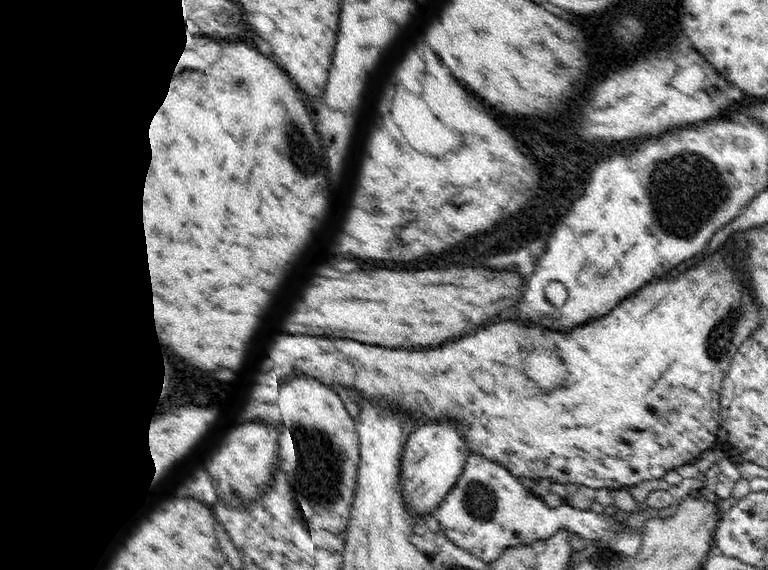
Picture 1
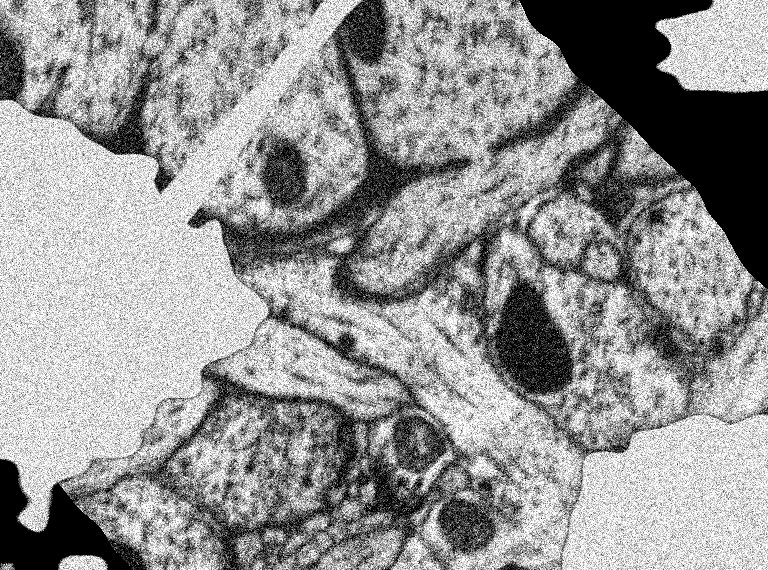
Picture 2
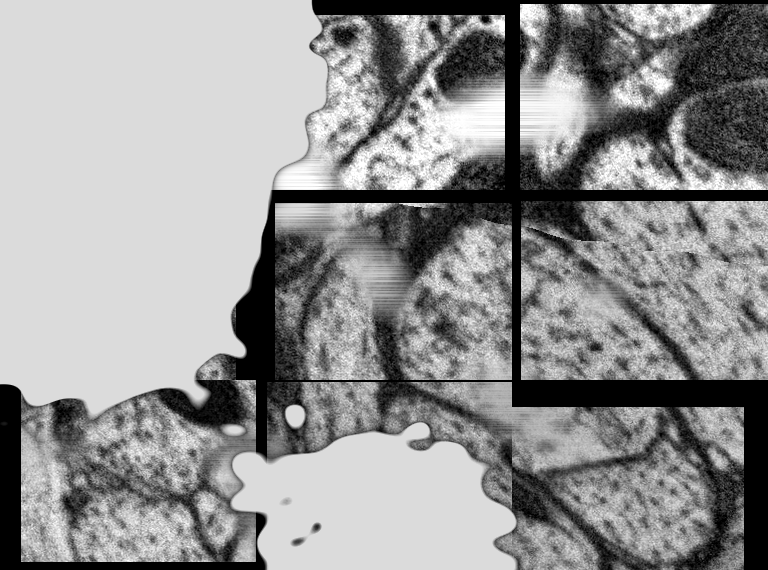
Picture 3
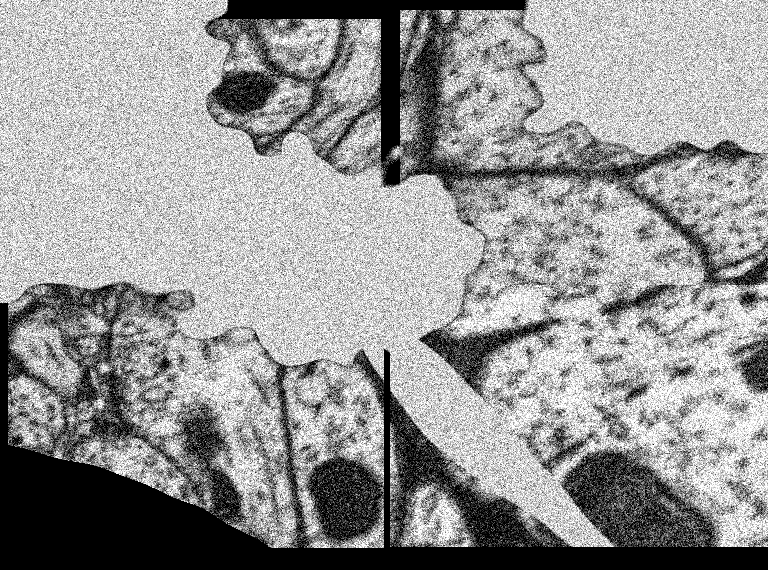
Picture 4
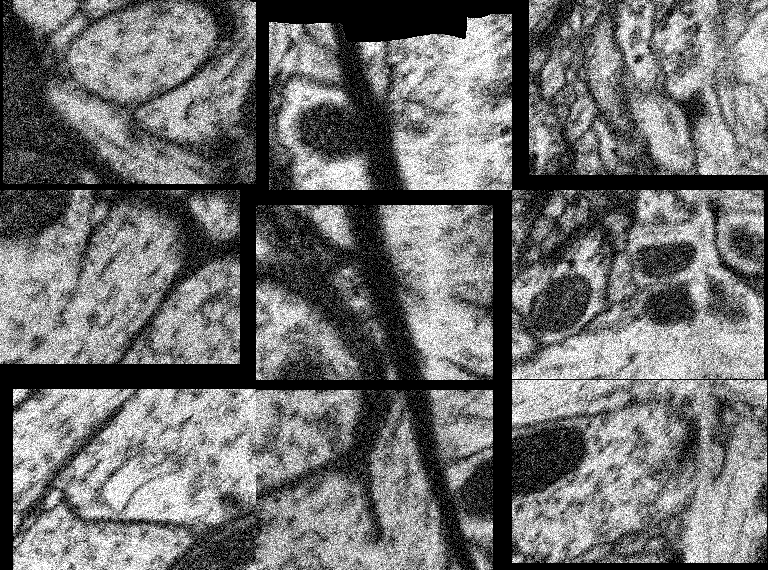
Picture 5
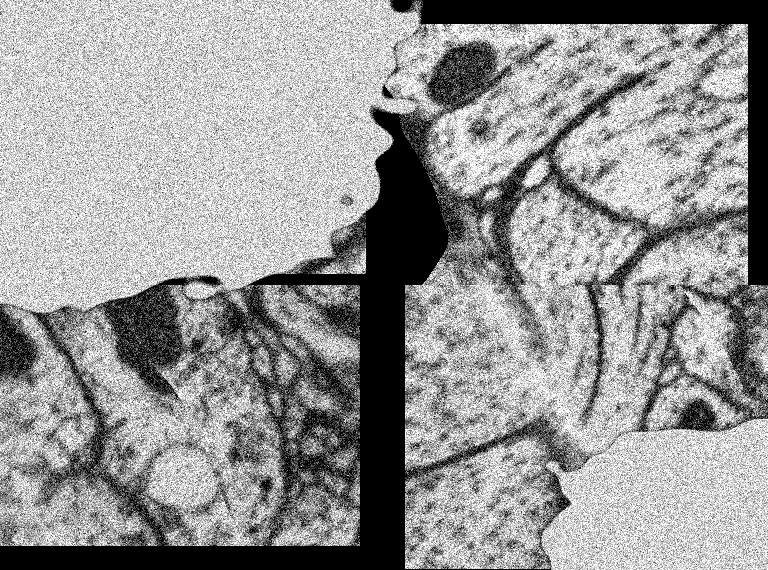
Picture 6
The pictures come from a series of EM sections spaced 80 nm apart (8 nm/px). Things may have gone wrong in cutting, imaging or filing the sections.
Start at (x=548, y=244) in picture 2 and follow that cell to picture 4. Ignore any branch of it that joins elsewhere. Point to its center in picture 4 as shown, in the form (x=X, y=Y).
(x=302, y=40)

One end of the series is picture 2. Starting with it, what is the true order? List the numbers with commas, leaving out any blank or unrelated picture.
2, 5, 3, 1, 4, 6

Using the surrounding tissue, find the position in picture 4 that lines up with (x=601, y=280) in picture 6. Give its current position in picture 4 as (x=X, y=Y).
(x=694, y=157)

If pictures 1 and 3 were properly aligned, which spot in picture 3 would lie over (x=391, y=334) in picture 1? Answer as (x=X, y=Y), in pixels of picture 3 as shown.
(x=307, y=332)

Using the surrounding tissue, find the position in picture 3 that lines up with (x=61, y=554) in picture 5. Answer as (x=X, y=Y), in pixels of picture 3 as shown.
(x=671, y=496)

